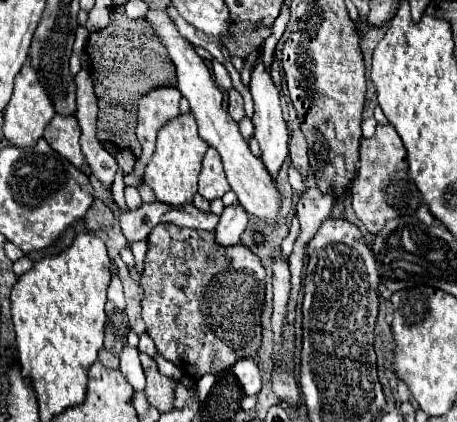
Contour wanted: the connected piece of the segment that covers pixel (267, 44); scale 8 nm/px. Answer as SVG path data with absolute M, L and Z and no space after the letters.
M272 26L272 34L268 36L268 40L264 40L262 50L264 50L264 62L266 62L266 68L270 68L272 62L274 62L274 26Z

